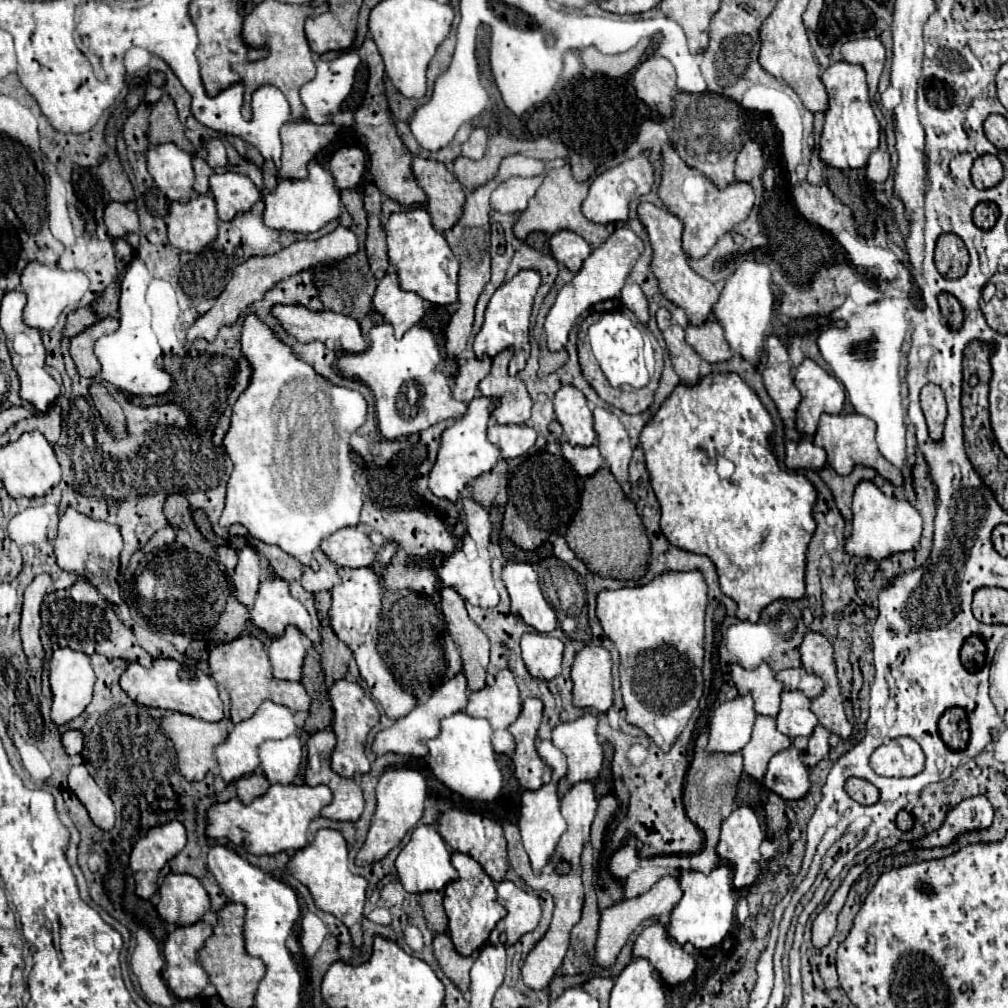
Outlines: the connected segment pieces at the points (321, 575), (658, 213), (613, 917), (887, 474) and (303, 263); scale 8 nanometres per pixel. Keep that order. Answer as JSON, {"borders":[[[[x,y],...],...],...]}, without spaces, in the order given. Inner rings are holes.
{"borders":[[[[321,549],[315,551],[315,559],[319,563],[319,571],[313,571],[311,567],[305,567],[305,571],[303,571],[303,587],[307,591],[311,591],[311,593],[329,591],[333,585],[337,585],[341,581],[339,575],[337,575],[337,565],[331,563]]],[[[639,203],[637,205],[637,215],[643,227],[647,229],[651,247],[653,247],[653,259],[651,259],[651,271],[659,281],[659,289],[665,299],[681,307],[689,319],[691,325],[703,325],[707,317],[711,315],[711,309],[719,297],[719,291],[715,285],[701,275],[697,275],[687,261],[687,255],[681,249],[681,233],[683,233],[683,223],[671,215],[669,211],[661,211],[661,207],[655,207],[651,203]]],[[[665,875],[647,893],[603,909],[601,911],[601,919],[599,919],[599,931],[597,931],[597,945],[595,947],[599,947],[599,951],[595,953],[595,961],[601,967],[611,967],[615,963],[621,947],[625,945],[627,937],[635,931],[635,927],[639,927],[649,917],[667,917],[671,913],[671,909],[679,903],[681,895],[683,895],[683,891],[679,887],[677,877],[675,875]]],[[[823,413],[821,419],[819,419],[819,427],[817,427],[817,433],[813,437],[815,445],[825,449],[827,453],[827,461],[829,465],[839,473],[839,475],[849,475],[851,469],[861,463],[861,465],[869,465],[873,467],[875,471],[879,471],[879,475],[887,481],[891,481],[893,485],[901,485],[903,483],[903,477],[901,477],[901,471],[897,467],[893,467],[877,449],[877,443],[875,443],[875,423],[863,415],[857,413],[852,414],[837,414],[831,415]]],[[[337,227],[335,231],[323,235],[321,239],[317,241],[295,241],[291,243],[289,247],[281,249],[279,253],[275,255],[267,255],[267,257],[251,257],[247,259],[245,263],[237,265],[235,271],[233,271],[233,277],[231,281],[227,283],[227,287],[223,289],[223,293],[215,299],[215,305],[205,313],[201,315],[187,331],[187,341],[195,341],[195,339],[207,339],[207,341],[213,341],[219,333],[221,327],[225,325],[233,325],[237,321],[237,317],[241,315],[241,311],[251,305],[253,301],[259,301],[263,299],[265,291],[271,289],[275,283],[283,281],[283,279],[289,279],[291,275],[299,273],[299,271],[305,271],[309,267],[315,267],[319,263],[329,263],[329,261],[339,261],[339,259],[345,259],[349,255],[355,255],[357,253],[357,237],[351,229],[345,229],[345,227]]]]}

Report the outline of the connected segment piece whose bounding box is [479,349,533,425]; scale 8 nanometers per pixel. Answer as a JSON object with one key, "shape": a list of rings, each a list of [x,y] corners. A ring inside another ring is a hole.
{"shape":[[[511,349],[501,351],[493,359],[493,367],[489,375],[479,383],[479,391],[485,397],[493,397],[497,401],[497,407],[493,409],[491,417],[495,419],[495,423],[501,425],[525,423],[531,415],[531,405],[533,405],[525,383],[507,373],[507,365],[511,357],[513,357]]]}

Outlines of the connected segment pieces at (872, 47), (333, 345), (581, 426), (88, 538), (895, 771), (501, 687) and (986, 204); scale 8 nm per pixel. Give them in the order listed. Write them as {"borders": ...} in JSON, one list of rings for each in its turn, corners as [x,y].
{"borders":[[[[869,37],[847,41],[841,47],[841,55],[847,63],[855,63],[855,65],[861,65],[865,69],[869,95],[875,97],[877,81],[879,81],[879,75],[883,71],[883,63],[885,63],[885,47],[881,45],[881,41],[869,39]]],[[[277,303],[271,309],[271,315],[281,323],[283,331],[287,331],[291,337],[295,337],[299,343],[311,343],[311,341],[321,341],[325,343],[325,347],[329,347],[335,353],[361,353],[367,349],[367,343],[361,335],[361,327],[359,323],[349,317],[349,315],[339,315],[333,311],[311,311],[305,305],[283,305]]],[[[565,385],[555,395],[555,415],[563,427],[563,433],[571,445],[593,445],[597,433],[593,429],[593,413],[587,407],[585,395]]],[[[67,509],[59,521],[59,535],[55,539],[55,555],[57,565],[69,573],[79,573],[91,585],[99,589],[99,593],[109,603],[119,603],[119,585],[117,585],[117,569],[119,569],[119,553],[123,549],[121,533],[115,525],[93,521],[87,515],[81,515],[75,509]]],[[[897,737],[873,751],[871,769],[885,777],[913,777],[923,771],[925,755],[919,743],[911,737]]],[[[501,669],[495,677],[493,687],[485,687],[469,695],[469,705],[465,709],[471,717],[483,717],[493,727],[493,749],[497,753],[513,753],[515,741],[509,727],[521,713],[521,697],[515,685],[511,669]]],[[[983,201],[973,209],[973,223],[979,229],[991,229],[999,217],[999,209],[991,201]]]]}

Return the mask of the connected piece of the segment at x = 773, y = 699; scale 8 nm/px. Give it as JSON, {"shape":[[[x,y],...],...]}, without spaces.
{"shape":[[[761,663],[757,669],[747,671],[741,665],[731,665],[731,679],[739,695],[751,693],[755,701],[755,711],[759,715],[775,717],[779,713],[779,695],[783,685],[775,679],[775,673],[767,663]]]}

